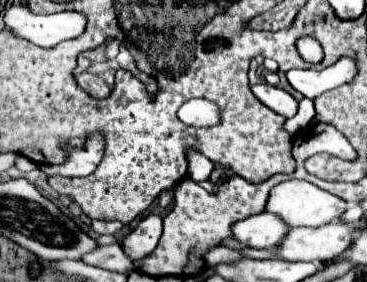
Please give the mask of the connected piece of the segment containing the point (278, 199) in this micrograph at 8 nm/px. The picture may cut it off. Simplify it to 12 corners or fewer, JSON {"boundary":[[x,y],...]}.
{"boundary":[[309,181],[271,189],[265,211],[289,227],[321,227],[347,203]]}

